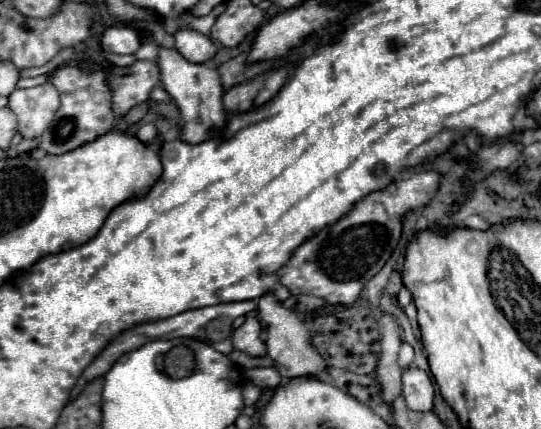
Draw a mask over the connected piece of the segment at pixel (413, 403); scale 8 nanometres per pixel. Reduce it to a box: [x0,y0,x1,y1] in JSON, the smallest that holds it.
[402,368,434,412]

